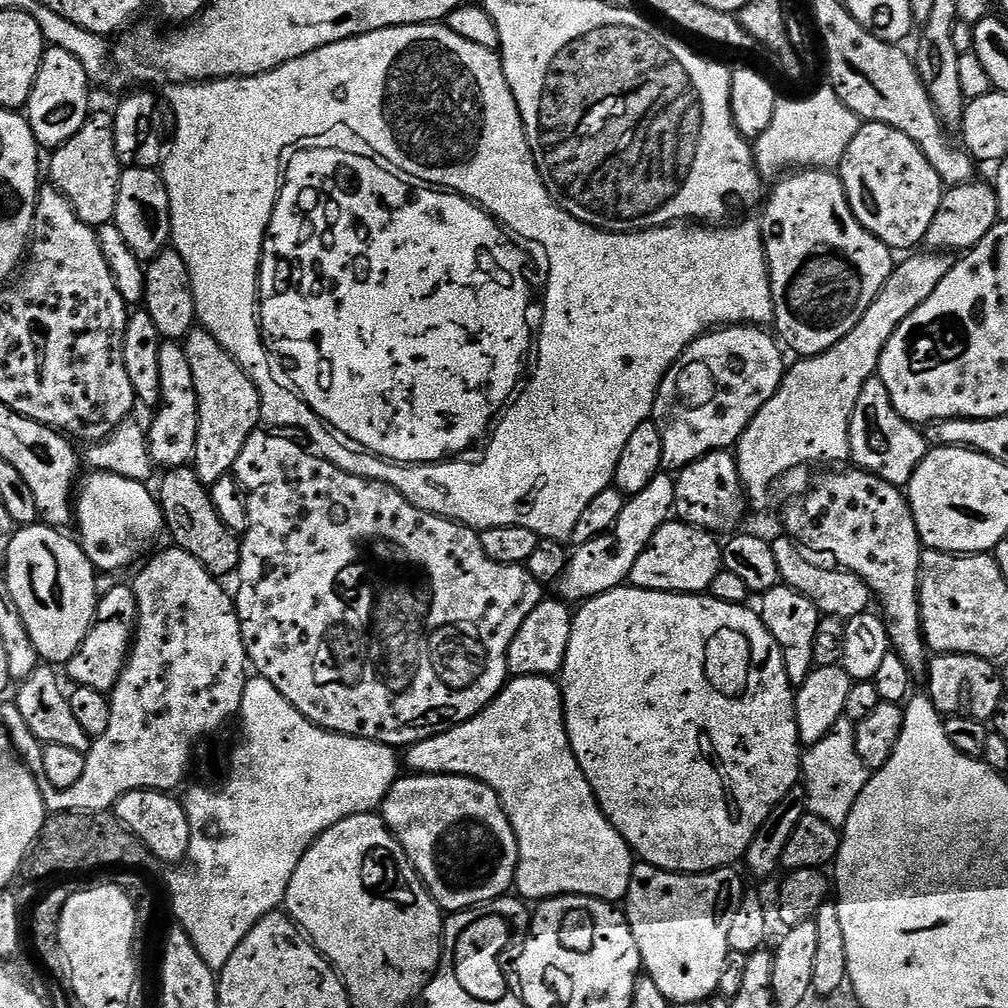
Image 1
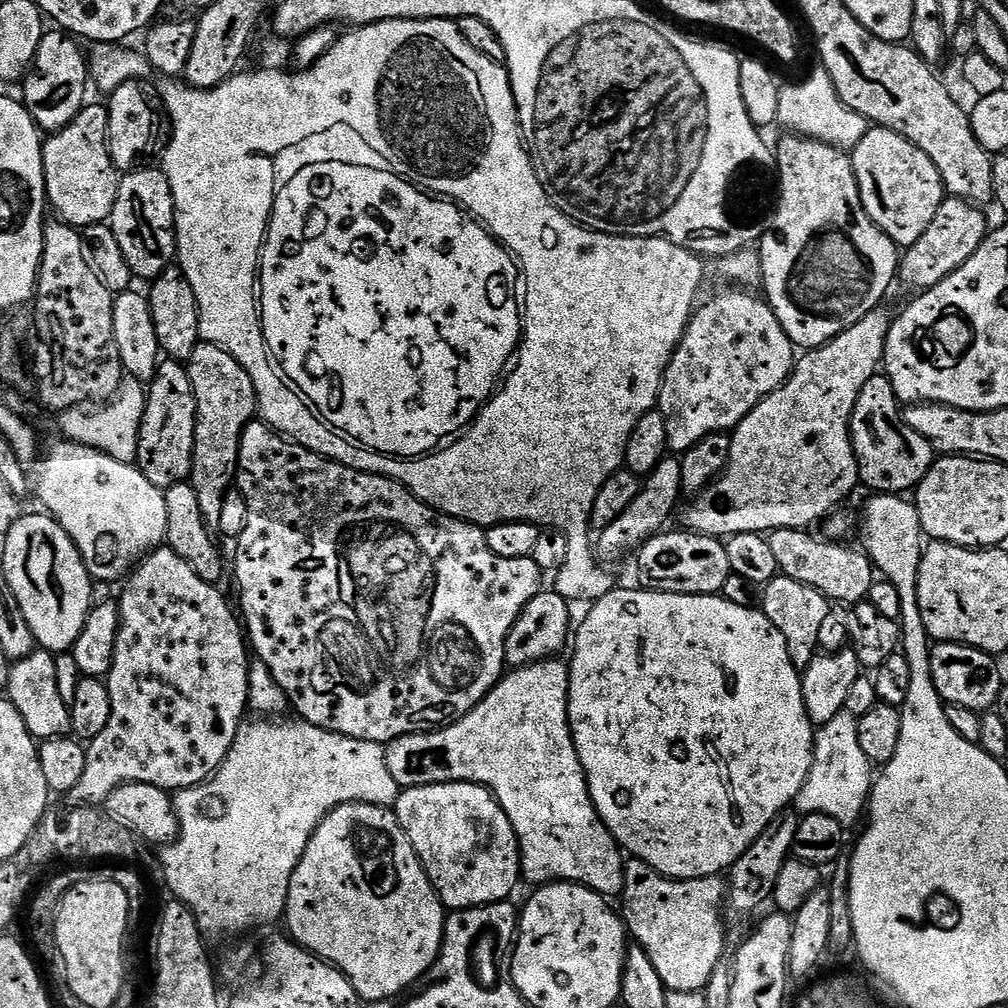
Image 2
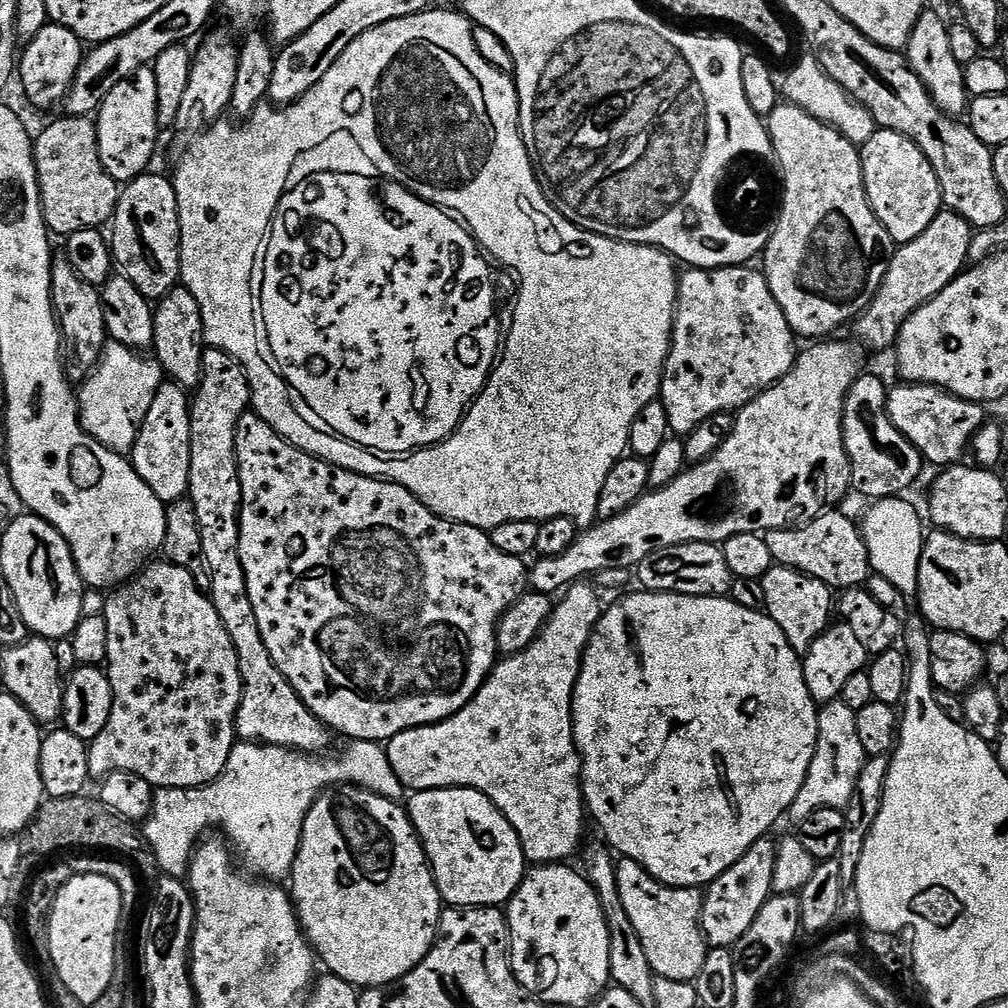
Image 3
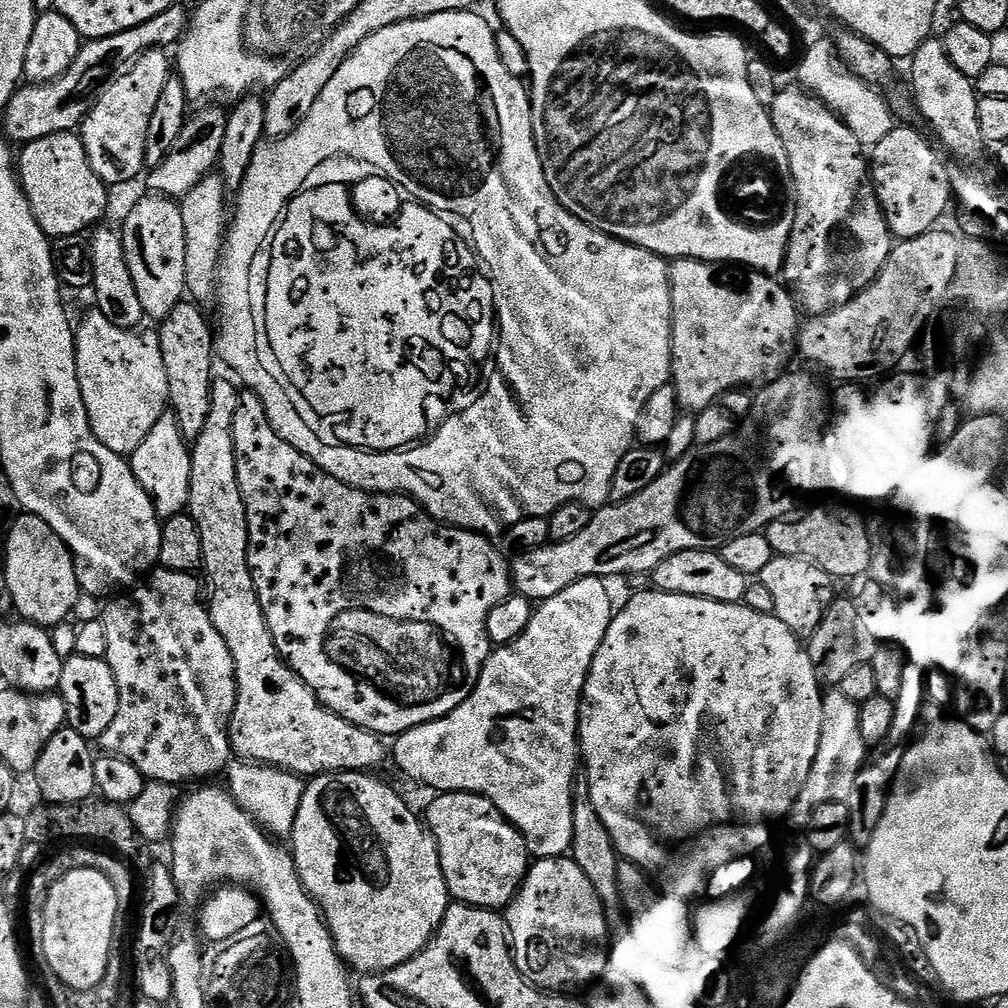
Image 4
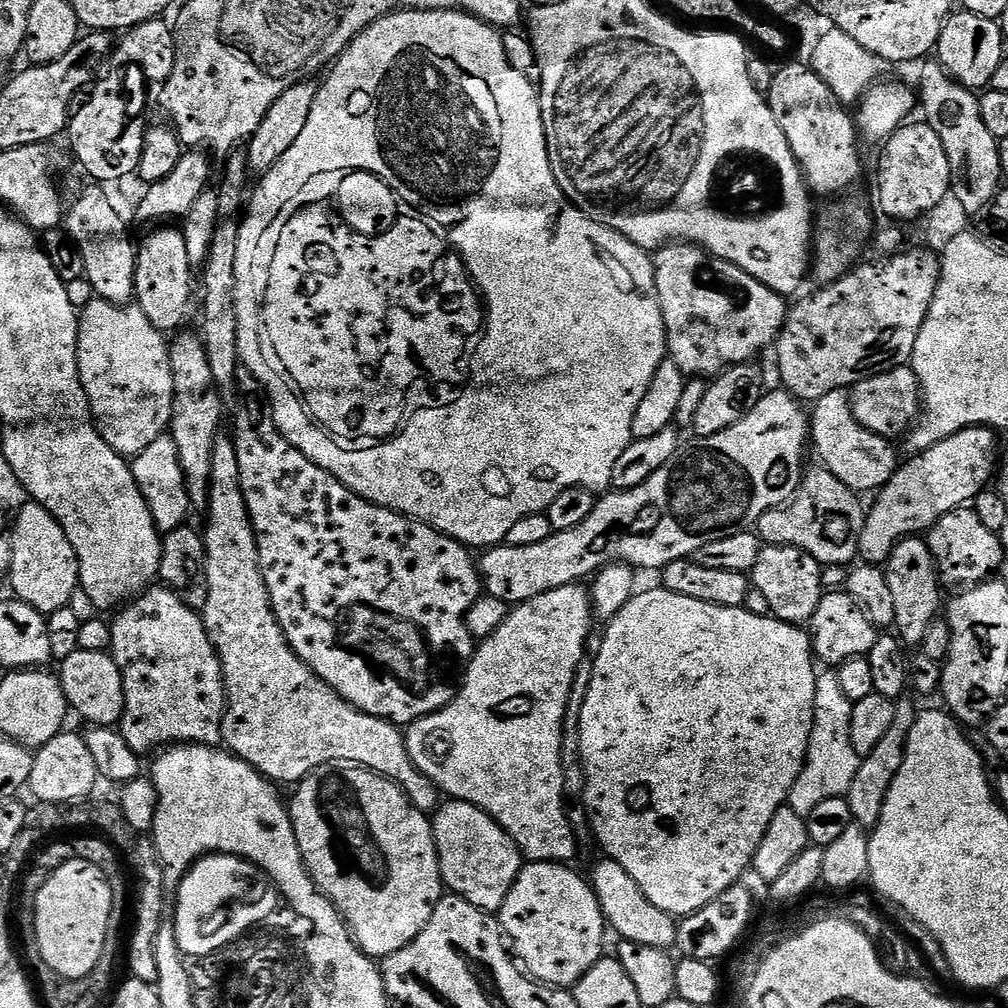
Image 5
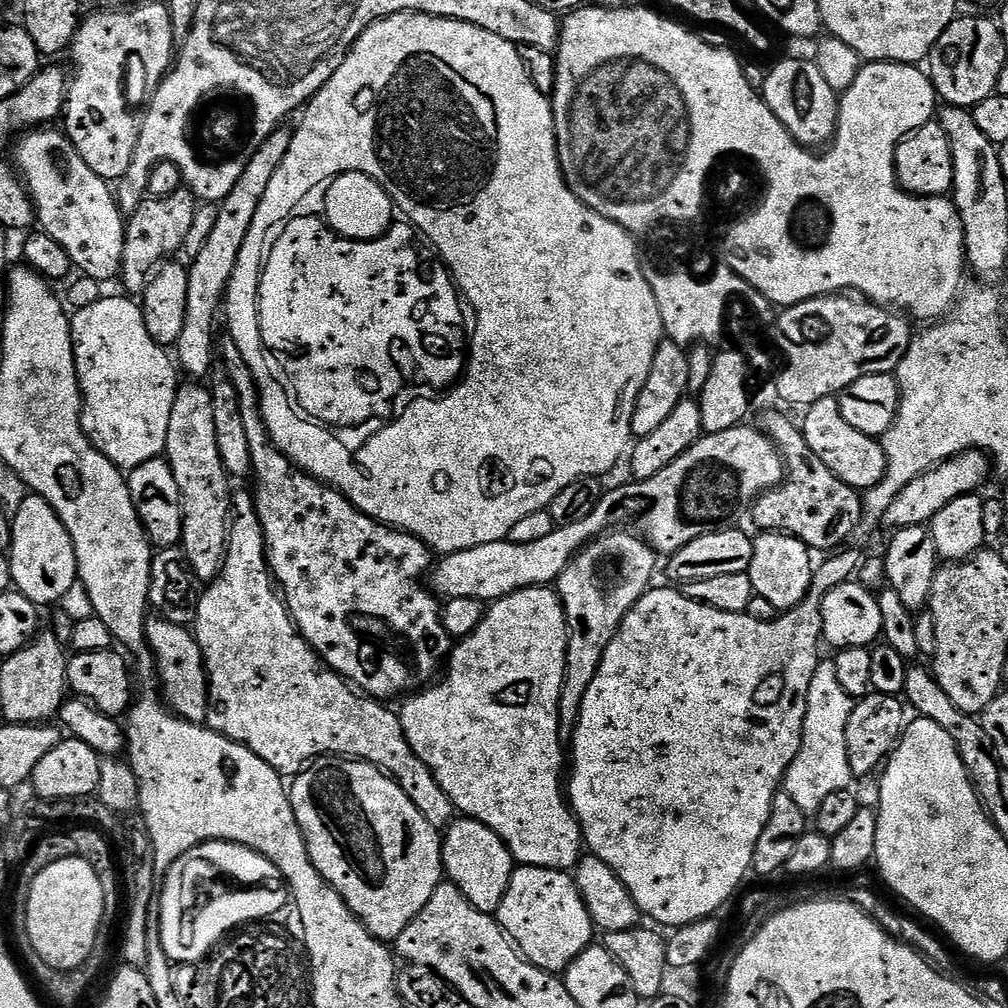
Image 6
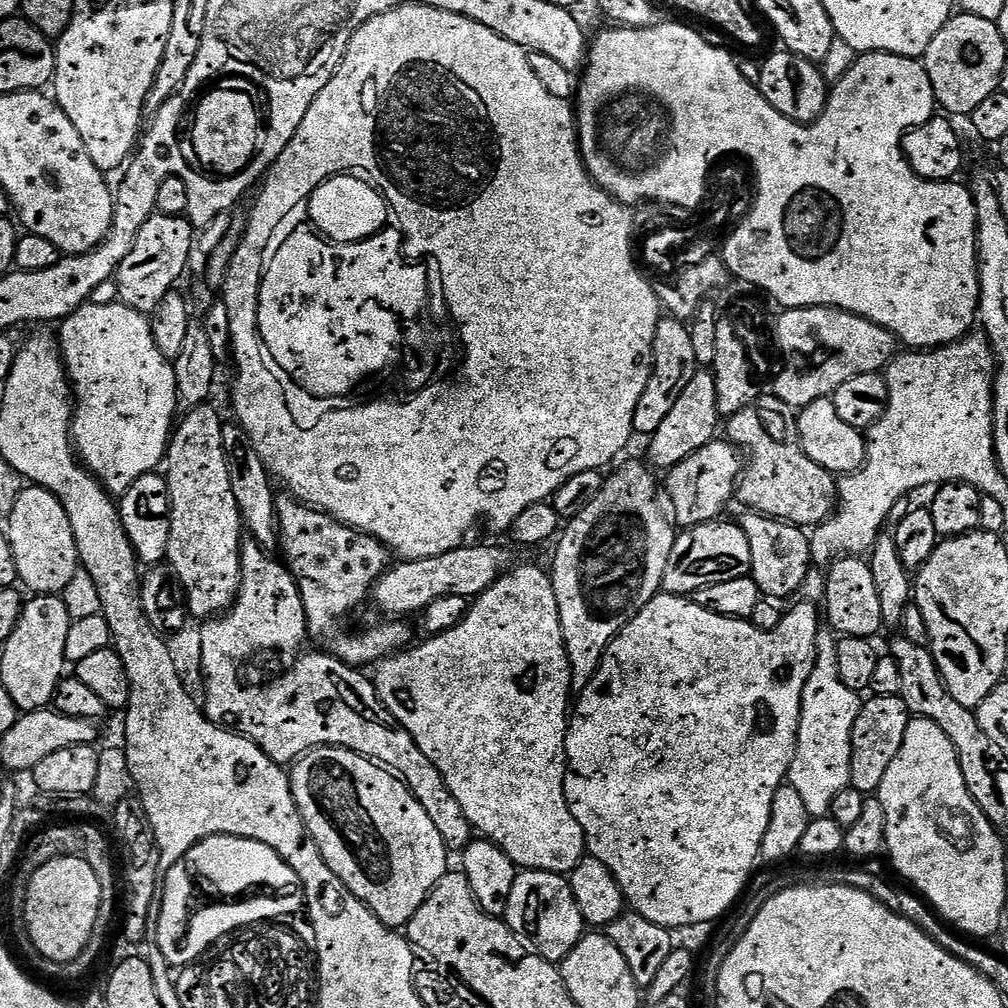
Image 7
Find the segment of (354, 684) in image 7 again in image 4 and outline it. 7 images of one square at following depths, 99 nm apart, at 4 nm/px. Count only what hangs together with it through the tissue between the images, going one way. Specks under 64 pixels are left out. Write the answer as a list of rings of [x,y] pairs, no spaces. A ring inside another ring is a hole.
[[[220,378],[213,379],[212,381],[212,401],[210,402],[210,414],[206,414],[206,426],[202,426],[202,434],[198,434],[195,440],[191,441],[190,444],[192,465],[190,466],[190,498],[188,499],[187,507],[192,521],[198,526],[198,534],[202,538],[202,554],[204,555],[202,572],[208,575],[208,584],[206,580],[206,607],[210,618],[214,622],[214,626],[218,630],[218,634],[222,634],[222,642],[226,642],[226,646],[230,646],[230,654],[234,658],[234,670],[236,671],[236,705],[234,706],[232,720],[228,723],[228,737],[232,743],[232,751],[241,761],[268,764],[271,768],[285,768],[288,772],[295,772],[296,775],[301,778],[318,776],[321,772],[363,772],[365,770],[376,770],[376,767],[383,762],[384,756],[386,760],[385,741],[381,739],[381,737],[375,736],[372,732],[367,732],[358,726],[354,726],[350,722],[346,722],[346,718],[342,718],[338,714],[334,714],[330,709],[325,708],[324,705],[321,704],[320,699],[310,690],[310,686],[306,686],[306,682],[302,682],[302,678],[298,678],[298,674],[294,674],[294,670],[291,666],[280,657],[278,650],[274,646],[274,638],[266,626],[266,618],[262,614],[262,608],[258,602],[256,591],[254,590],[254,582],[252,581],[250,566],[248,565],[248,523],[246,522],[246,506],[242,502],[242,494],[238,486],[238,470],[236,469],[234,438],[232,437],[234,410],[238,410],[241,389],[237,387],[235,383],[233,384],[234,385],[228,380],[220,380]]]

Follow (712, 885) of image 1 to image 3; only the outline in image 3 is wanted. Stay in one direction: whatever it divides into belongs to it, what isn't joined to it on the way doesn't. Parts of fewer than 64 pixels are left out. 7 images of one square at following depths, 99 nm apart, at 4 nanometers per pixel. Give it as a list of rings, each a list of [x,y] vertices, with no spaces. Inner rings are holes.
[[[627,858],[617,863],[616,881],[618,894],[622,898],[622,906],[626,906],[626,915],[630,917],[630,922],[634,922],[634,930],[638,930],[642,950],[646,950],[646,958],[653,972],[657,977],[695,981],[710,951],[710,945],[704,939],[704,931],[700,928],[700,911],[704,905],[701,889],[672,888],[668,884],[660,884],[638,862]]]

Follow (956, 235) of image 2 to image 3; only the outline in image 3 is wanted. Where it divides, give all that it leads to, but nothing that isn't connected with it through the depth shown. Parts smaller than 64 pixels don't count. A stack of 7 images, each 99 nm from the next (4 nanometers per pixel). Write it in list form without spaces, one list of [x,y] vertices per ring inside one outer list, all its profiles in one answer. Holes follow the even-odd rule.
[[[941,210],[934,222],[930,222],[930,226],[926,226],[926,230],[918,234],[918,238],[908,244],[899,245],[893,251],[888,273],[878,294],[872,299],[872,305],[855,321],[854,329],[856,328],[861,340],[859,343],[865,349],[891,349],[899,338],[904,323],[927,300],[933,300],[950,281],[965,271],[973,255],[973,235],[974,229],[966,222],[966,218],[956,212]]]

